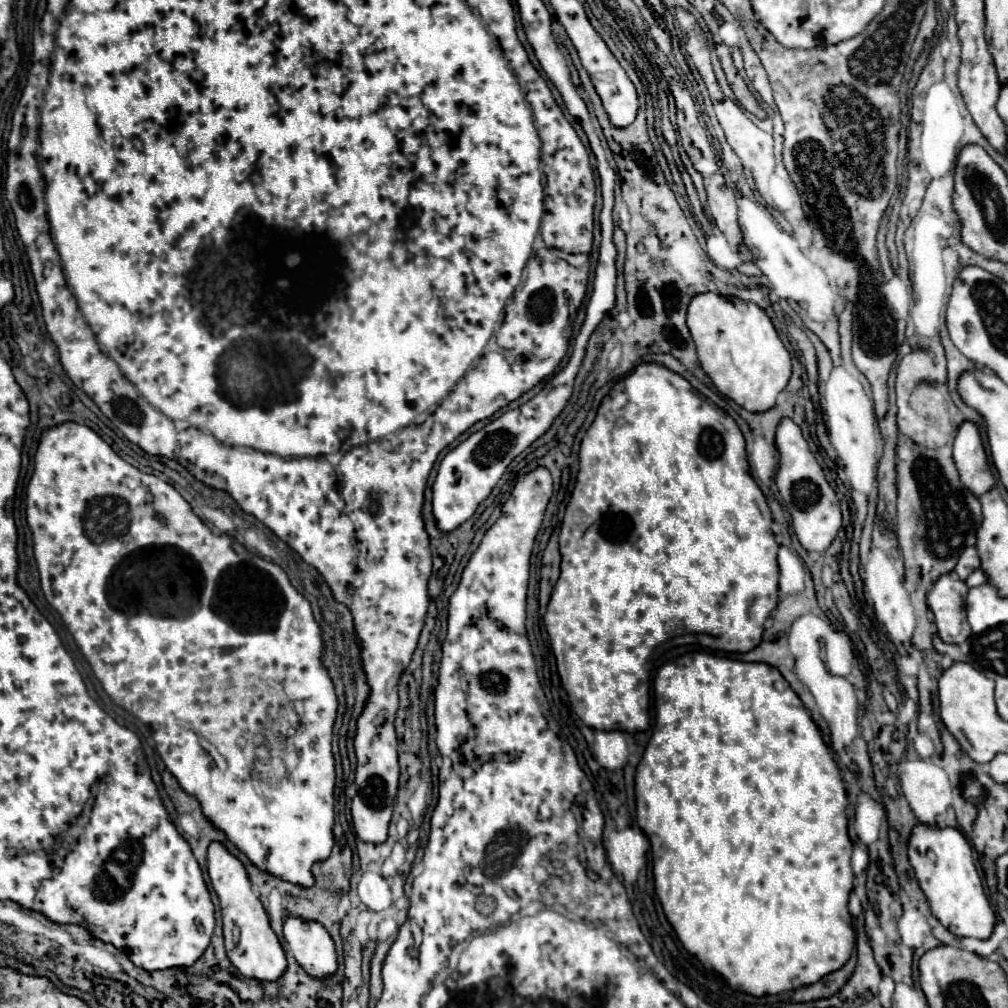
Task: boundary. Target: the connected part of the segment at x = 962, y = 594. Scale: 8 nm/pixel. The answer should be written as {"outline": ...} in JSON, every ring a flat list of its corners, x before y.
{"outline":[[941,575,927,593,927,605,935,615,939,637,945,643,963,643,971,635,965,619,967,585,953,575]]}

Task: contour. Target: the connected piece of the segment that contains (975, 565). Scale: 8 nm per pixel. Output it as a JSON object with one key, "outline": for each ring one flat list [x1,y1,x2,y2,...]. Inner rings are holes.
{"outline":[[967,547,967,549,961,553,955,571,957,571,957,575,965,581,967,575,969,575,971,571,979,569,979,567,981,567,981,559,979,559,979,555,977,555,977,549,975,549,975,547]]}

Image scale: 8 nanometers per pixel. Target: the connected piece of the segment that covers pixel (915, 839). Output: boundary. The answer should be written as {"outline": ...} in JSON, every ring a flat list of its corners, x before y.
{"outline":[[917,825,909,839,909,859,933,915,941,921,945,929,949,929,957,937,991,937,997,915,991,909,989,899,983,891,983,883,973,863,973,851,959,829]]}

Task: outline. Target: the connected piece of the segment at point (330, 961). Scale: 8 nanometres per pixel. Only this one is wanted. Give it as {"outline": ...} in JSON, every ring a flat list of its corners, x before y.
{"outline":[[289,917,283,925,283,935,295,961,309,977,327,979,335,975,335,945,323,925,317,925,317,921,301,921,297,917]]}

